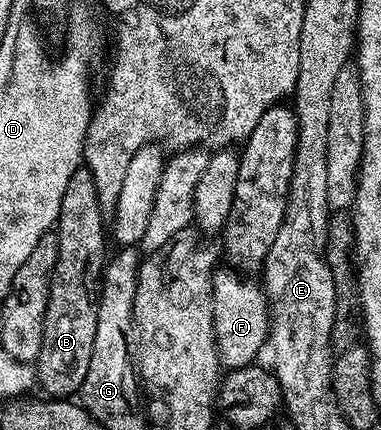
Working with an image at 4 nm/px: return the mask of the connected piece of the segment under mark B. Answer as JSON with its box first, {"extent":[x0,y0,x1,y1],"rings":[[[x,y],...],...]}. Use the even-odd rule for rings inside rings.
{"extent":[36,167,108,399],"rings":[[[79,167],[72,175],[72,179],[68,179],[68,187],[64,190],[64,199],[60,199],[60,215],[58,216],[58,224],[56,232],[58,234],[58,254],[56,255],[56,267],[50,276],[50,290],[48,291],[48,307],[44,311],[44,343],[40,347],[40,355],[36,362],[36,381],[47,398],[50,399],[70,399],[75,395],[81,394],[82,384],[84,383],[84,375],[88,375],[88,363],[92,363],[92,343],[96,343],[96,315],[98,314],[98,290],[102,280],[102,270],[108,260],[108,252],[106,253],[106,237],[108,241],[108,229],[104,226],[104,218],[100,211],[100,199],[96,199],[96,179],[92,179],[89,169]]]}

